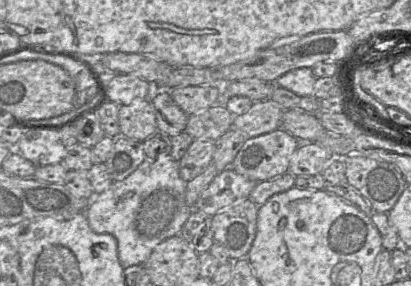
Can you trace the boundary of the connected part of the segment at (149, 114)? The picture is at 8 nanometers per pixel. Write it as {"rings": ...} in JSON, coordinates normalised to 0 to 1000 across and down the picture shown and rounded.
{"rings":[[[363,343],[328,346],[290,371],[292,469],[350,493],[384,458],[380,402]]]}

